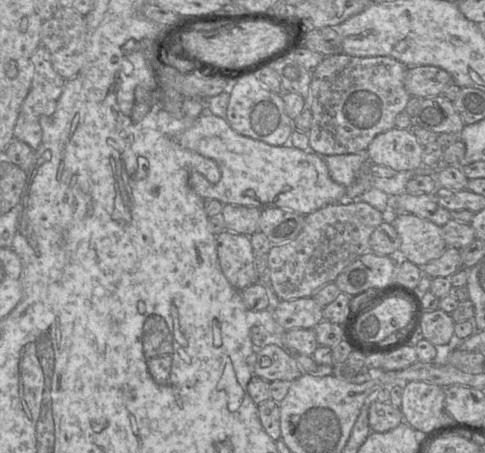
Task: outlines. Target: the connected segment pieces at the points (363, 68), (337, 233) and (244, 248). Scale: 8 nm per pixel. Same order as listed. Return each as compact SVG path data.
M346 54L326 56L311 70L308 108L312 112L308 132L311 151L322 155L366 153L370 142L381 133L395 127L399 113L405 110L411 96L405 89L404 80L408 67L388 56L354 57Z
M349 200L329 204L305 215L304 227L298 236L287 243L272 245L268 252L268 270L276 298L285 301L312 297L321 287L335 282L338 275L350 264L360 256L371 252L370 237L385 220L386 215L370 204Z
M225 230L215 241L222 273L235 289L242 291L258 282L250 237Z

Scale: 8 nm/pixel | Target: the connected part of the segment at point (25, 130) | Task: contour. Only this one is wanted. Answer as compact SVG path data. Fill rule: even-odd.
M40 45L31 57L34 65L34 75L30 91L24 99L15 127L14 139L20 140L36 150L42 141L42 127L40 118L42 116L51 116L57 107L58 100L62 94L66 80L60 76L54 69L49 51Z

